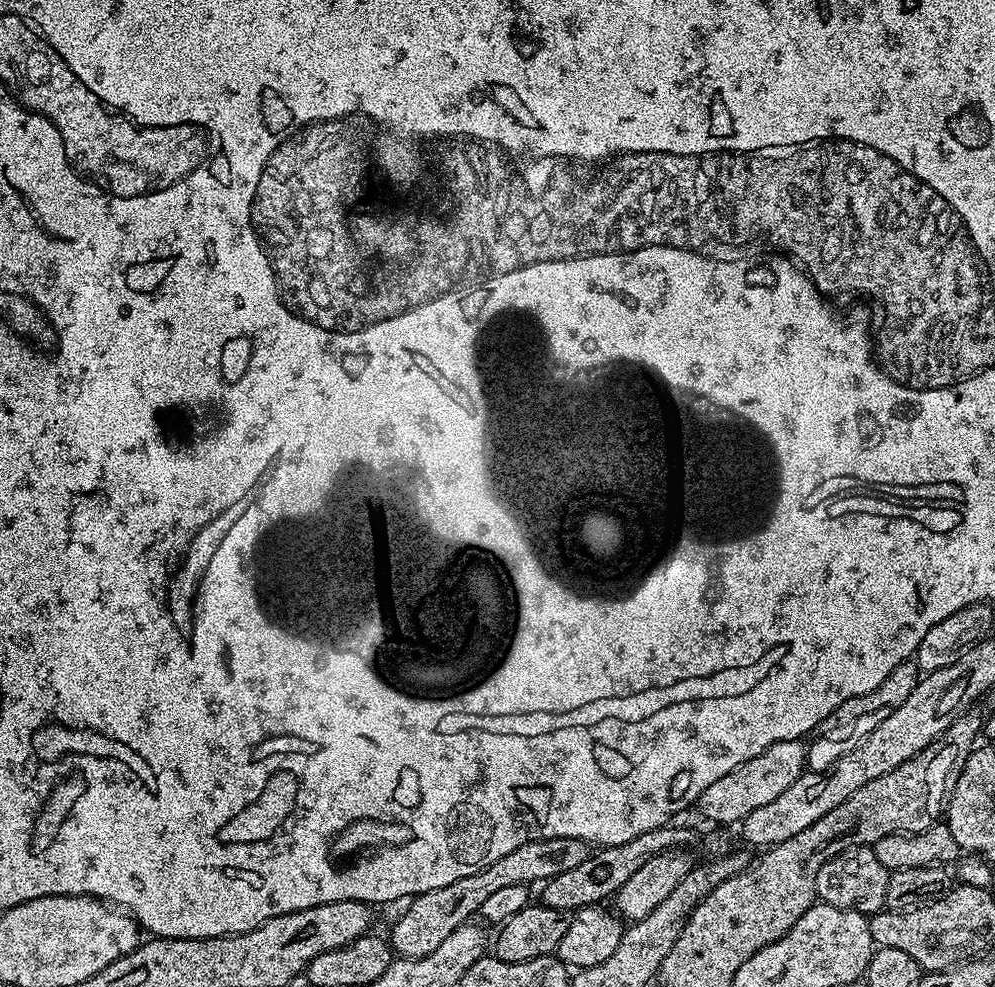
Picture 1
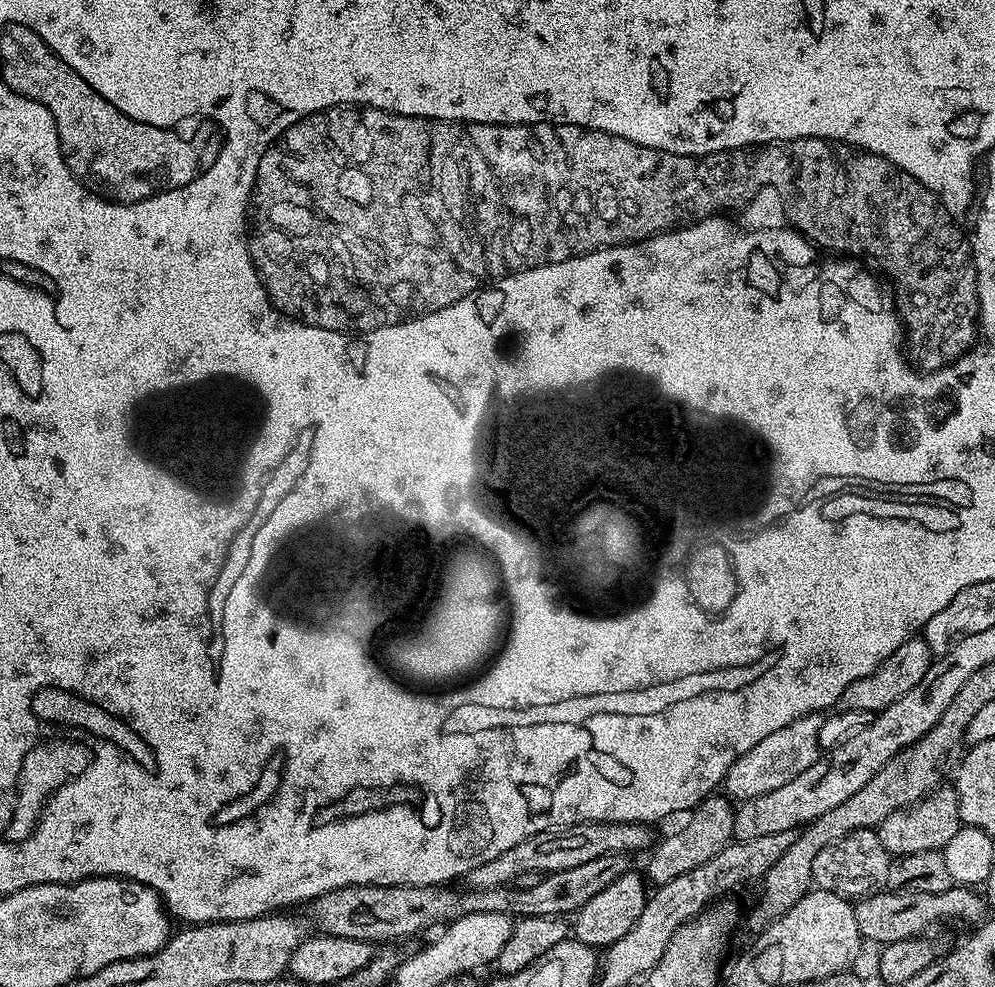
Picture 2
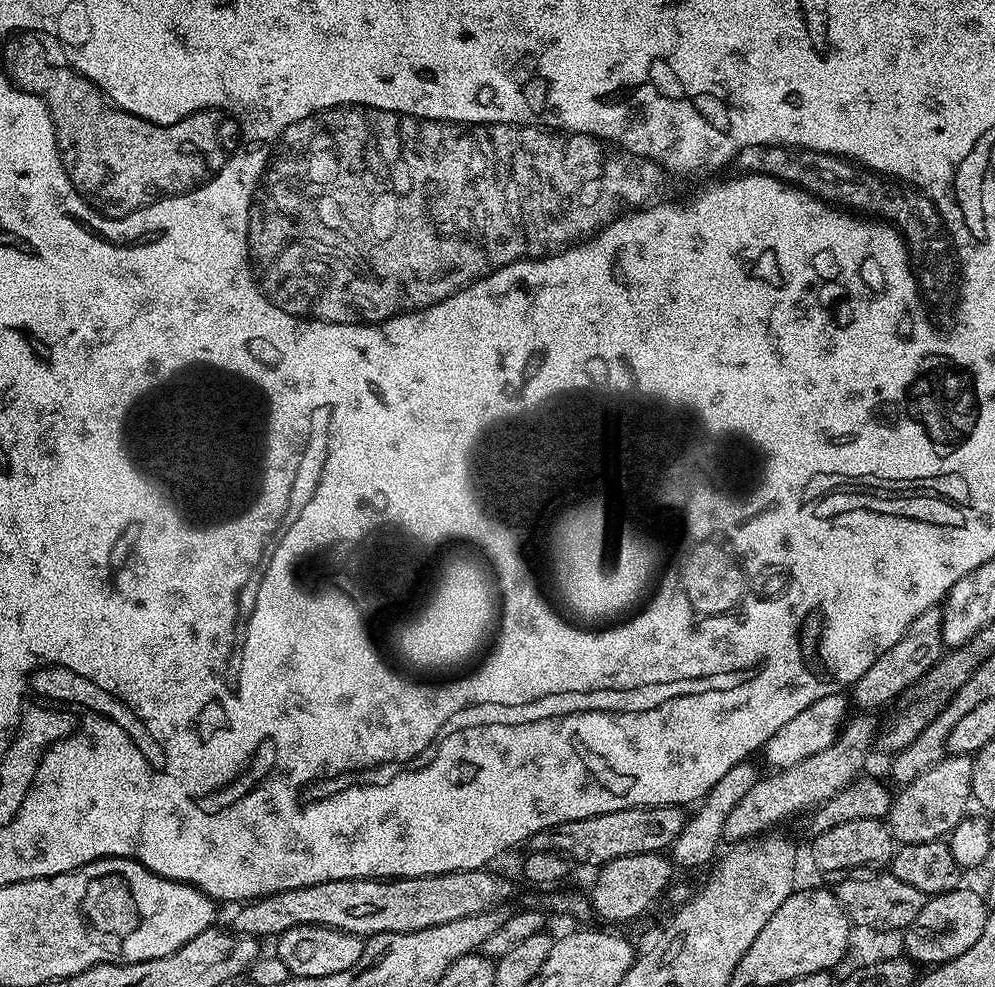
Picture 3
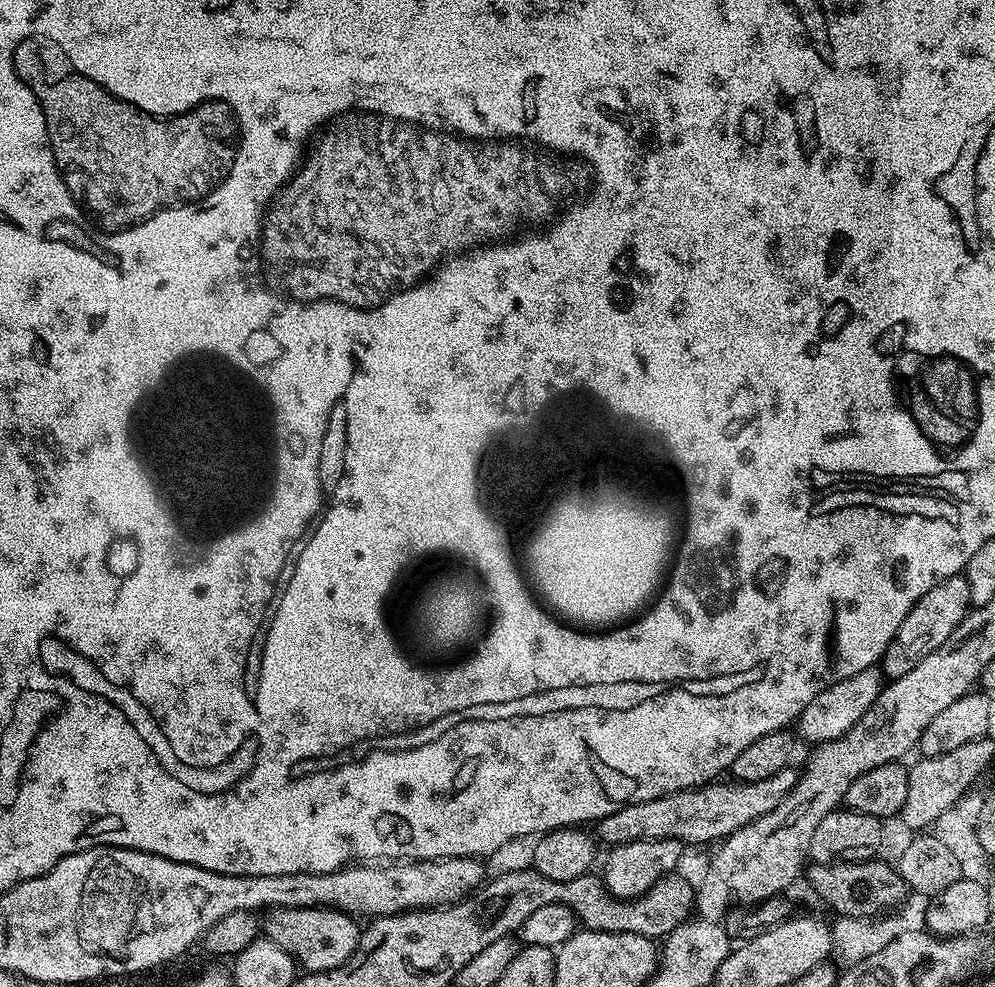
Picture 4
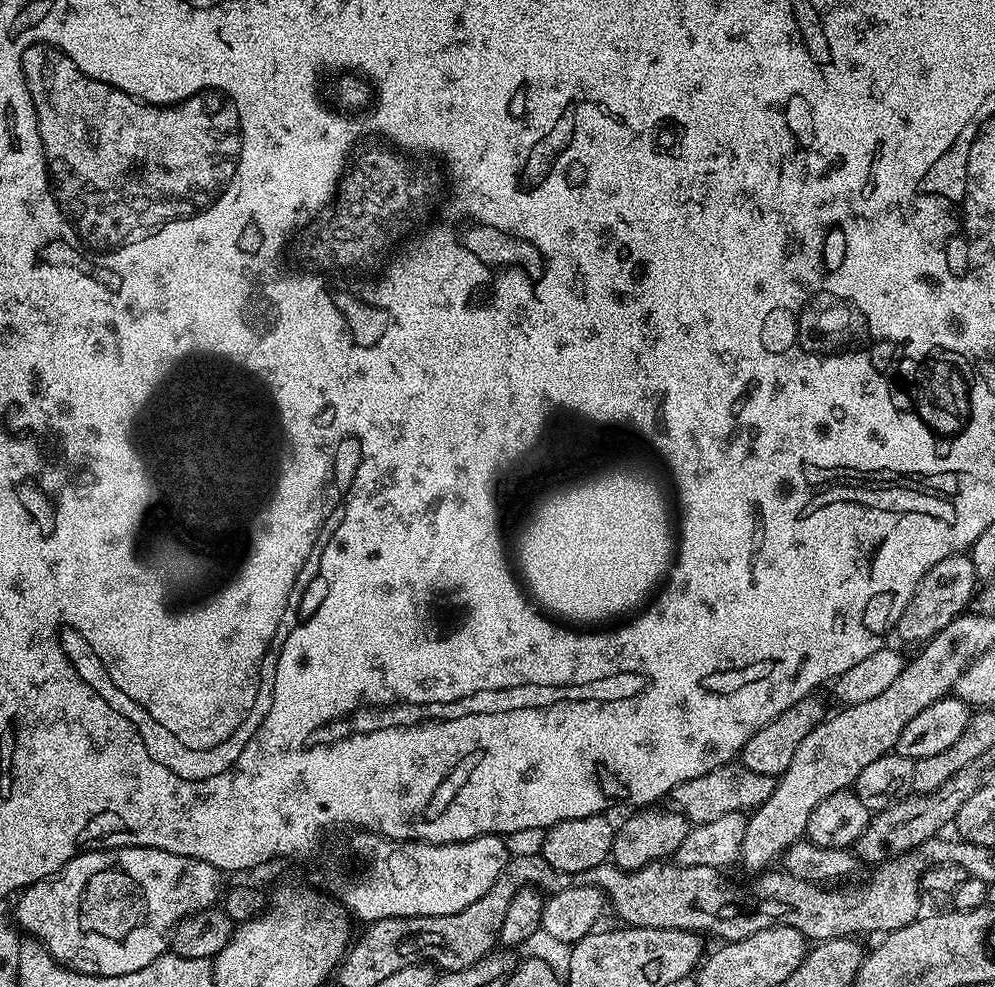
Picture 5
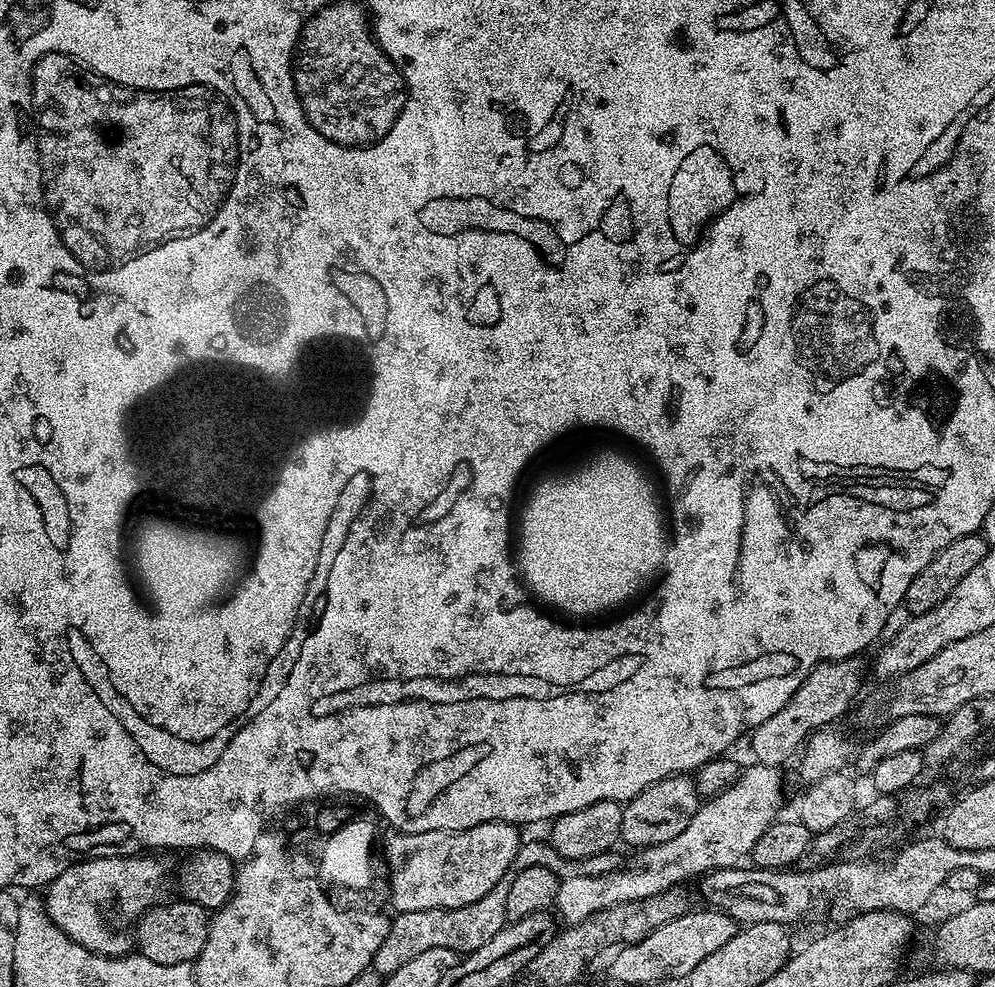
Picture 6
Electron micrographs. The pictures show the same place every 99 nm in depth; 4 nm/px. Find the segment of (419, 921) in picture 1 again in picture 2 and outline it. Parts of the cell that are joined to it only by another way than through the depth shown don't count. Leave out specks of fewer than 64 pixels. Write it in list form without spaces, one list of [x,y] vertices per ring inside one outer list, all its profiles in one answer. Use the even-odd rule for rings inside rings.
[[[569,824],[566,828],[551,828],[545,832],[534,834],[530,838],[522,838],[518,846],[510,846],[498,858],[490,858],[490,862],[482,862],[482,866],[474,866],[466,877],[467,887],[503,888],[511,885],[518,874],[536,871],[543,874],[558,870],[571,870],[574,866],[582,866],[593,858],[603,856],[622,856],[632,852],[647,853],[653,847],[653,829],[646,824]]]

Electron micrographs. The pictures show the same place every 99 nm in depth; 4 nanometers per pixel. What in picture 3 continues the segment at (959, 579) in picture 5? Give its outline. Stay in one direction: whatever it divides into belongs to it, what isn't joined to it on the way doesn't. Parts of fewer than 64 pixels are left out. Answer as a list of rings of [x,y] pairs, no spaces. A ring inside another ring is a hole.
[[[939,607],[926,610],[926,614],[918,614],[918,618],[914,618],[914,622],[907,627],[906,634],[890,650],[886,650],[885,654],[879,655],[866,674],[856,680],[852,687],[853,701],[864,707],[861,709],[876,710],[872,708],[892,701],[911,685],[917,685],[944,653],[941,638],[943,621],[944,614]]]

